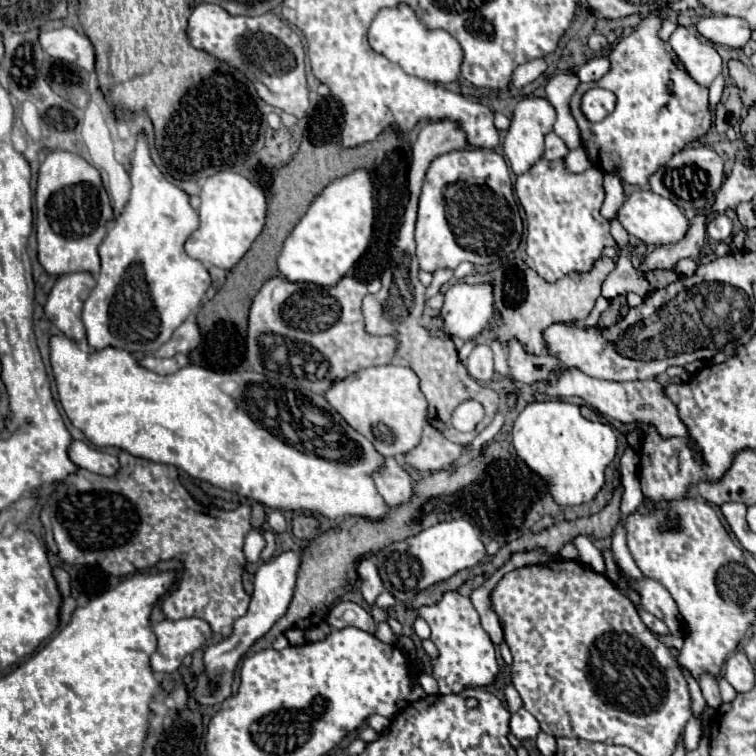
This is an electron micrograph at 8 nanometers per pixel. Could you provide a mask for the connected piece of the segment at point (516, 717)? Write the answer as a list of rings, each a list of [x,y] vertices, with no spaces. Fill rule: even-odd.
[[[525,708],[511,714],[509,728],[511,728],[511,734],[517,736],[519,740],[529,740],[529,738],[535,738],[539,734],[539,722]]]

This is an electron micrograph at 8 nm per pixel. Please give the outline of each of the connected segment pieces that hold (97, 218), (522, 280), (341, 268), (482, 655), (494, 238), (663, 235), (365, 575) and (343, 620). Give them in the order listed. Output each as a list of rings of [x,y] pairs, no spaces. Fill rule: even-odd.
[[[49,152],[39,168],[35,204],[35,234],[39,244],[39,262],[43,264],[43,268],[55,276],[69,272],[91,272],[93,276],[97,276],[97,248],[105,238],[107,220],[113,218],[113,208],[101,184],[99,170],[73,152]]]
[[[599,258],[593,264],[593,270],[589,272],[573,272],[571,276],[561,278],[555,284],[547,284],[543,278],[537,276],[531,268],[527,268],[525,262],[513,260],[505,262],[493,276],[493,294],[495,294],[495,304],[493,304],[493,320],[491,322],[491,332],[495,338],[505,344],[509,340],[521,342],[525,352],[529,354],[543,354],[545,352],[545,342],[543,342],[543,330],[549,328],[555,322],[573,322],[573,324],[583,324],[583,320],[589,316],[591,308],[595,306],[595,300],[601,296],[601,284],[607,278],[607,274],[615,268],[615,262],[611,258]]]
[[[355,170],[331,182],[289,234],[277,260],[289,282],[335,286],[369,248],[373,234],[373,182],[367,170]]]
[[[445,592],[441,602],[423,606],[417,610],[419,616],[431,628],[431,640],[439,650],[439,658],[433,660],[433,678],[439,684],[439,694],[457,694],[465,686],[487,686],[495,680],[499,666],[495,648],[489,634],[479,622],[479,614],[469,598],[459,592]]]
[[[455,150],[435,158],[427,170],[415,244],[421,270],[455,270],[461,262],[487,266],[517,250],[523,236],[523,222],[513,196],[509,168],[495,150]]]
[[[651,190],[633,192],[623,202],[623,206],[619,210],[619,220],[631,236],[643,240],[645,244],[653,244],[653,246],[677,244],[689,230],[689,220],[683,216],[683,212],[673,202],[669,202],[667,198],[661,198],[659,194],[653,194]]]
[[[363,558],[357,566],[357,574],[361,583],[361,593],[367,604],[375,604],[377,596],[383,592],[383,582],[377,574],[377,566],[373,560]]]
[[[339,602],[327,616],[327,622],[333,628],[345,628],[345,626],[355,626],[359,630],[365,630],[369,634],[375,634],[375,622],[369,612],[365,612],[361,606],[355,602]]]

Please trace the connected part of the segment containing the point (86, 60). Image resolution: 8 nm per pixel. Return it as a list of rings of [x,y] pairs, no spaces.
[[[63,26],[57,30],[41,30],[39,34],[41,48],[59,60],[69,60],[85,68],[87,72],[95,70],[95,52],[85,34],[79,34],[75,28]]]

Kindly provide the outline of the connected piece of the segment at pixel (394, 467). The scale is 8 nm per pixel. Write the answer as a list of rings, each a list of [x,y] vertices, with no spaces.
[[[387,458],[383,468],[375,474],[375,484],[377,484],[379,494],[385,498],[385,502],[391,508],[401,506],[409,502],[409,498],[413,498],[415,480],[393,458]]]

